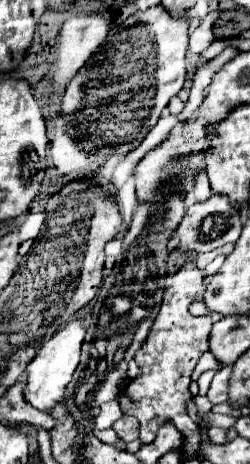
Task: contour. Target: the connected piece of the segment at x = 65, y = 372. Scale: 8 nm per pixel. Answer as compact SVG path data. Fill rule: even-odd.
M72 320L60 332L56 332L36 354L36 358L26 368L26 388L24 400L42 412L50 412L62 402L66 384L70 384L72 374L80 362L80 346L84 342L84 322Z

